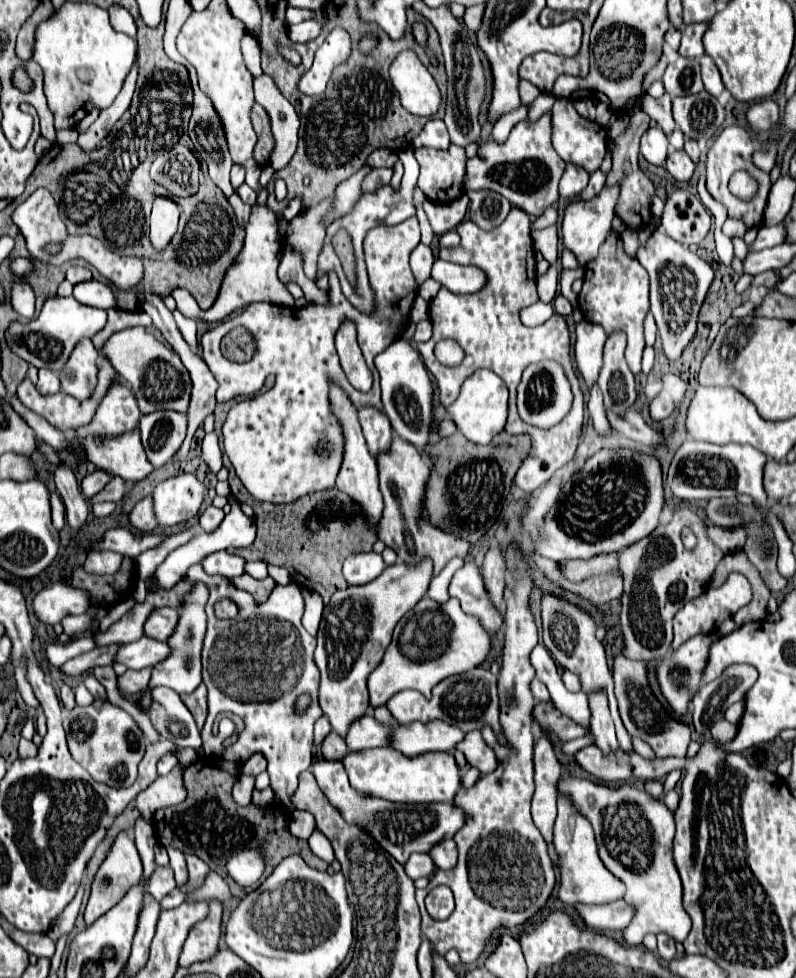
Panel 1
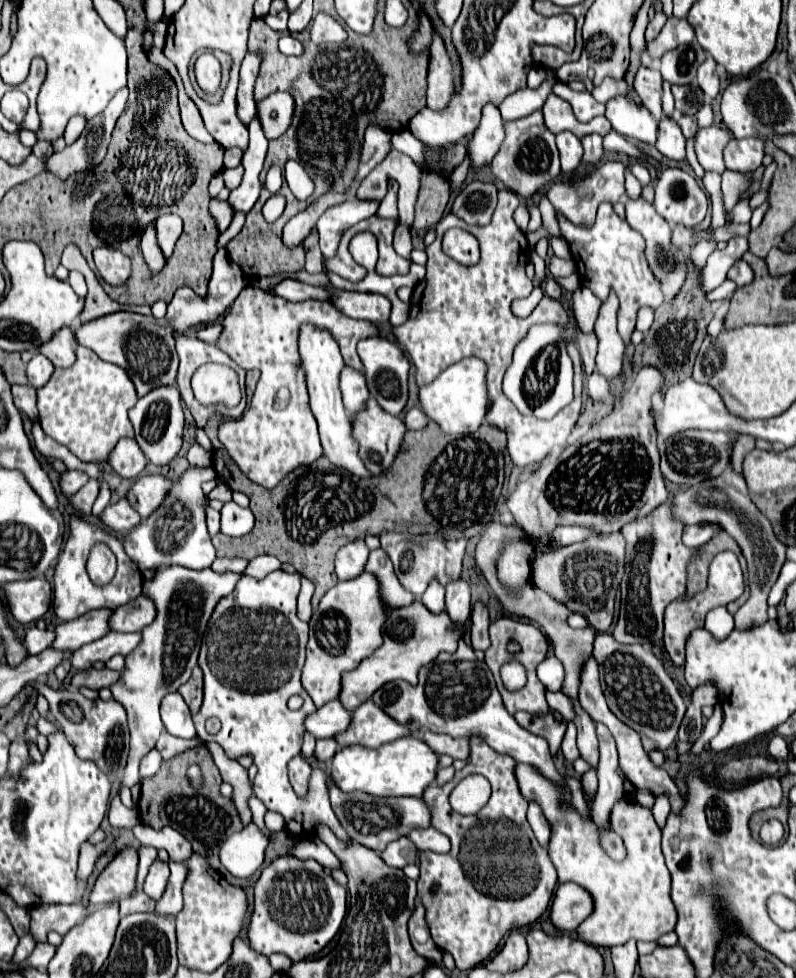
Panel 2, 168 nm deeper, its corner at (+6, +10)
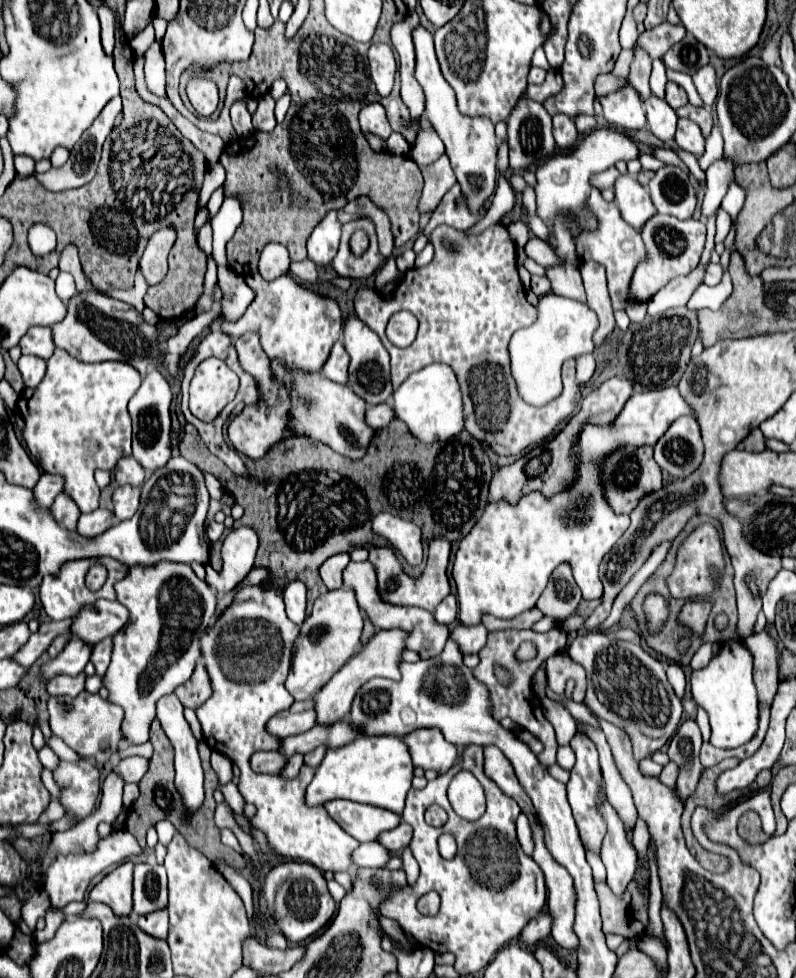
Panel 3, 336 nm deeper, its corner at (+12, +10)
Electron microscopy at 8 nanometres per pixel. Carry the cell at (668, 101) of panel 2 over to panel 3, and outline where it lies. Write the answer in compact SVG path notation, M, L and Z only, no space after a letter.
M662 60L652 62L652 76L650 76L650 88L658 98L664 98L664 86L666 86L666 68Z

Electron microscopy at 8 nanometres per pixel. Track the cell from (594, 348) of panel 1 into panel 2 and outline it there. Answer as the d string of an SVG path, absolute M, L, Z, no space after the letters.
M578 288L572 294L572 312L574 312L574 320L580 328L580 332L592 332L594 328L594 320L598 318L600 306L602 302L588 290L588 288Z

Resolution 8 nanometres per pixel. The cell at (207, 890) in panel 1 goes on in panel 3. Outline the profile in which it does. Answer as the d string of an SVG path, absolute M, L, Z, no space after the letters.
M160 910L160 912L146 914L146 916L138 916L136 918L136 924L144 932L148 932L150 936L166 938L166 934L168 934L168 912L166 910Z

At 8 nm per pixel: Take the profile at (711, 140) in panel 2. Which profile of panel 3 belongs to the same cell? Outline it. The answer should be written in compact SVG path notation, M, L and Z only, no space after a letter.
M678 118L678 128L676 128L674 140L682 150L688 150L688 152L696 154L698 158L704 154L704 136L702 136L698 124L694 124L688 118Z

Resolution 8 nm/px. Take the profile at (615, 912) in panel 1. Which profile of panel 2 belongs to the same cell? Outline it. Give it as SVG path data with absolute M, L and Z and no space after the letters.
M572 882L558 886L550 910L550 918L556 928L574 932L578 924L582 924L582 920L590 916L590 912L594 912L594 900L590 892L584 892L578 884Z

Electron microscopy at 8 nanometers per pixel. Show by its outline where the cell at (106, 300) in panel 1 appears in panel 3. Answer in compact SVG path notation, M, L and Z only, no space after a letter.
M60 272L60 276L56 278L56 292L58 292L58 296L60 296L64 302L66 302L70 296L74 296L76 286L74 286L74 280L72 280L70 274Z

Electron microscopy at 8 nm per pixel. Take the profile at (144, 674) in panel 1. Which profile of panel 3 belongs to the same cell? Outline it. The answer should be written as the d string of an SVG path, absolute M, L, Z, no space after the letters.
M82 672L80 676L56 676L46 684L46 692L50 696L78 696L84 688L86 674Z

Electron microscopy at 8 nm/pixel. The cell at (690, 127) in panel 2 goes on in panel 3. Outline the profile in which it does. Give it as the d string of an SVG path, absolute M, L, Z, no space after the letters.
M686 104L684 108L678 110L678 116L684 116L684 118L690 118L694 120L700 128L702 128L702 134L708 138L710 136L710 128L713 127L712 114L708 108L704 106L692 106L692 104Z

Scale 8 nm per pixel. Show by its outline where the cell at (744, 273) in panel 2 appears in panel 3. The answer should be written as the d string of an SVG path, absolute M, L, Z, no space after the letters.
M710 264L710 266L706 268L704 284L708 284L708 286L716 286L716 284L720 282L720 278L722 278L722 266L720 266L720 264Z

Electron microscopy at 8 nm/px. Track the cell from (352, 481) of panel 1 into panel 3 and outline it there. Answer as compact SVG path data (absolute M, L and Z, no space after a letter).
M256 272L246 276L246 282L256 292L256 300L252 300L240 320L222 324L222 332L238 338L252 330L260 336L260 344L270 358L280 358L290 368L320 370L332 344L342 334L342 310L338 302L302 286L290 274L282 274L276 280L264 280Z

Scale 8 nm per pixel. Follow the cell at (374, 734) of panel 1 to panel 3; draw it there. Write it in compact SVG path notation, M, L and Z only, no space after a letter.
M304 700L304 702L294 702L292 708L272 716L272 720L268 720L268 732L276 734L278 738L286 738L306 732L314 724L316 724L314 704L312 700Z

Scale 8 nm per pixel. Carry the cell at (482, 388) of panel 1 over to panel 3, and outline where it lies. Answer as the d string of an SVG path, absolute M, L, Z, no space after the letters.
M430 364L418 372L412 372L400 388L392 392L392 408L396 418L400 418L412 436L420 442L432 444L436 440L448 440L464 428L462 398L456 374L446 364Z

